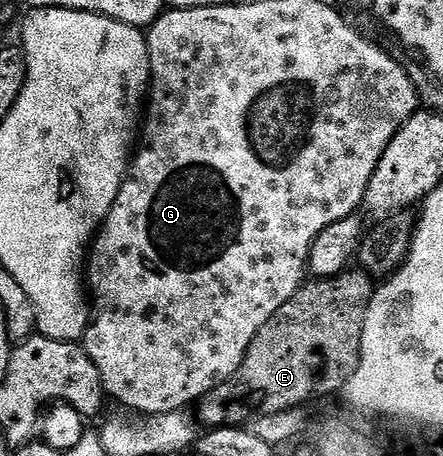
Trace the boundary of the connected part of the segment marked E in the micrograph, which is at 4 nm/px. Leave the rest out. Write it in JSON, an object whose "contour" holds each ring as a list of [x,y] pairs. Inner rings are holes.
{"contour":[[[348,270],[341,273],[340,276],[331,276],[327,280],[318,278],[308,279],[303,287],[297,290],[297,294],[293,299],[289,302],[285,302],[285,306],[281,306],[281,310],[277,310],[277,314],[273,314],[273,318],[269,318],[269,322],[265,322],[265,326],[261,326],[261,330],[255,335],[254,342],[249,346],[249,350],[245,354],[243,365],[240,366],[240,368],[238,368],[238,370],[236,370],[236,372],[234,372],[221,386],[217,386],[212,392],[205,394],[202,400],[198,401],[198,423],[207,430],[213,428],[226,428],[228,426],[243,426],[246,425],[256,413],[260,416],[268,416],[269,414],[277,414],[278,412],[289,412],[298,409],[300,407],[298,404],[303,404],[306,400],[311,400],[314,396],[321,395],[322,392],[327,396],[333,395],[334,392],[342,393],[344,389],[346,389],[347,381],[350,380],[359,365],[363,323],[367,317],[367,306],[371,303],[372,295],[372,277],[368,276],[367,273],[362,270]]]}

